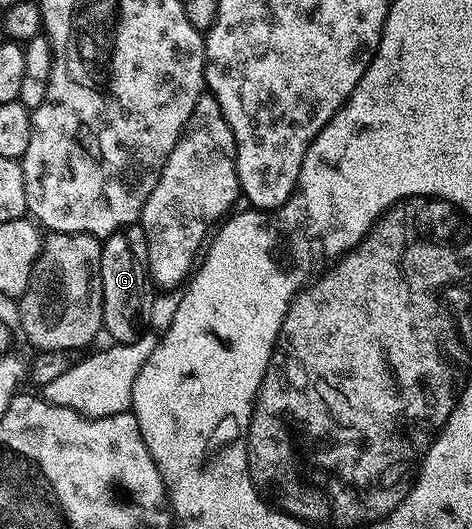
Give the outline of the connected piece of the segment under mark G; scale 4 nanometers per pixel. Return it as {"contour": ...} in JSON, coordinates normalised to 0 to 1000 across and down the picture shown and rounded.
{"contour":[[[290,423],[261,427],[242,437],[231,450],[216,457],[216,560],[220,561],[220,614],[218,622],[239,648],[261,650],[286,647],[299,631],[316,622],[314,607],[322,601],[322,548],[326,535],[322,516],[314,505],[314,471],[309,469],[309,439]]]}

